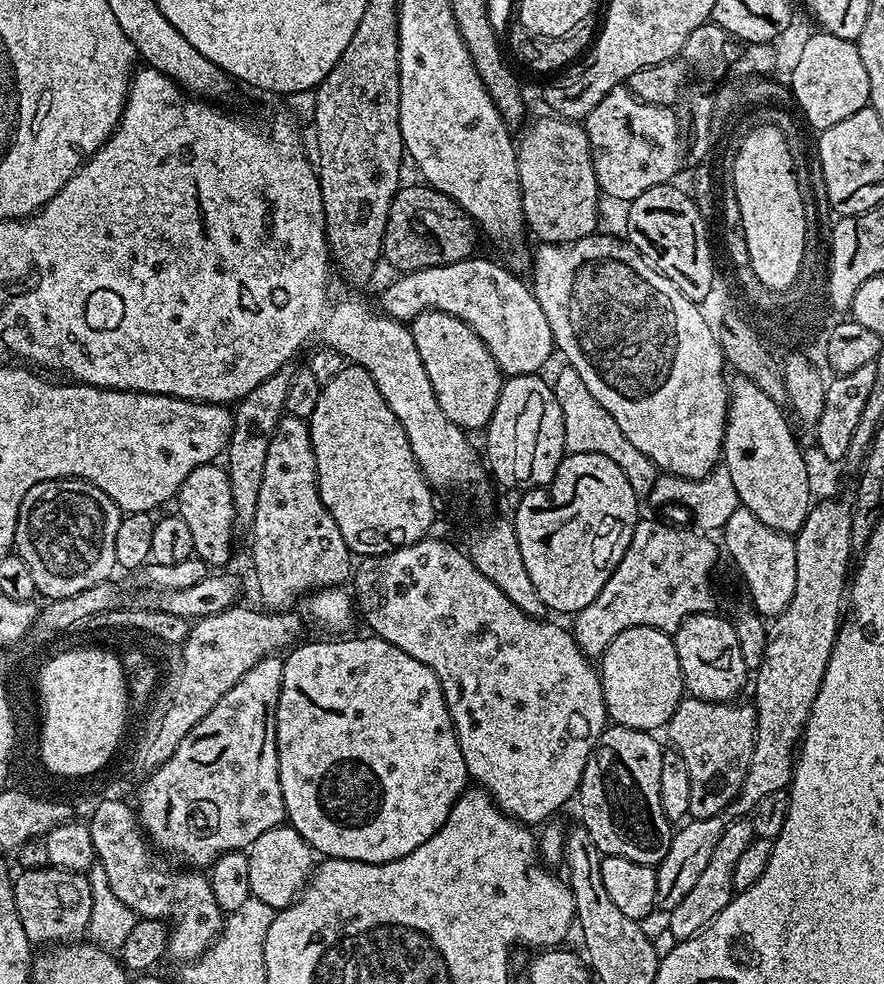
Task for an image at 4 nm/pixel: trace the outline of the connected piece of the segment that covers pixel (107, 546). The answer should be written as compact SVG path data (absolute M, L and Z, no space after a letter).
M47 480L30 486L26 498L22 498L14 525L14 552L30 566L37 593L48 600L61 600L82 594L82 590L90 590L95 584L105 583L111 577L108 575L118 568L114 558L114 537L118 534L121 515L120 508L110 497L85 480Z

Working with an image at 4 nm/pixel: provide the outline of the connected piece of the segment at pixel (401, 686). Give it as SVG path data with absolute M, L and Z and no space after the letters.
M367 635L361 640L312 640L309 644L300 642L283 657L282 690L278 694L276 711L276 749L284 815L290 827L298 830L298 834L302 834L304 841L321 857L385 864L418 850L422 842L438 834L454 802L469 787L470 777L466 770L466 758L462 758L462 746L458 746L456 727L448 713L446 698L434 670L418 662L418 658L410 658L410 654L398 650L398 646L380 639L379 636Z

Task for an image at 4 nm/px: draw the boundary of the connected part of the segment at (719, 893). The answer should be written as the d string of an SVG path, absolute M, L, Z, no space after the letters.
M729 819L722 830L722 838L718 838L718 846L714 846L714 854L710 854L710 863L706 865L706 870L702 870L702 875L698 877L698 882L690 890L690 894L686 894L686 898L682 898L682 902L678 902L678 906L674 906L674 910L667 913L668 932L673 936L673 941L689 940L694 934L698 934L732 900L734 866L746 846L750 846L752 839L751 819Z

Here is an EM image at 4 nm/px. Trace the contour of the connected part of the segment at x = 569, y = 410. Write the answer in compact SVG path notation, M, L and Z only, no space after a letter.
M562 366L555 378L552 378L552 392L563 412L563 436L565 451L574 453L598 453L617 463L626 480L633 487L637 497L646 498L654 486L659 469L642 454L636 446L631 445L626 436L622 434L614 418L602 408L590 394L582 378L573 368Z

